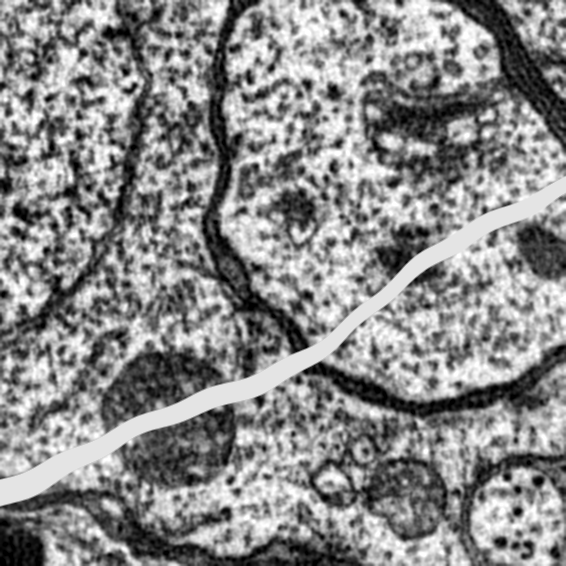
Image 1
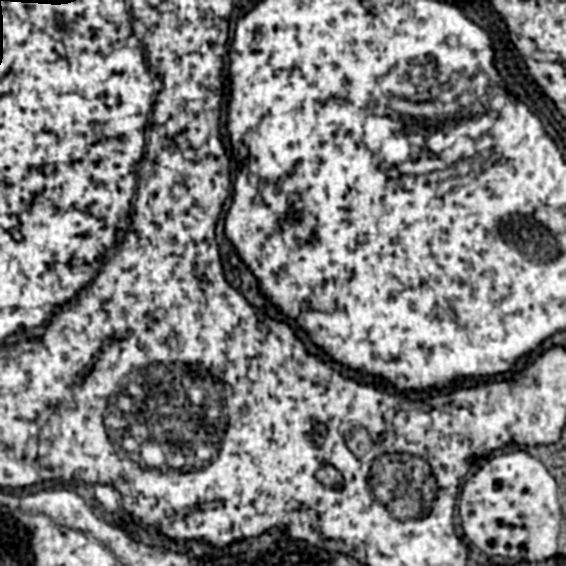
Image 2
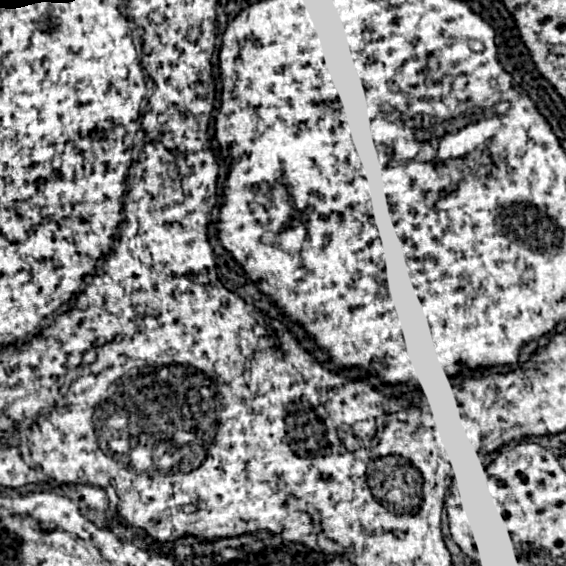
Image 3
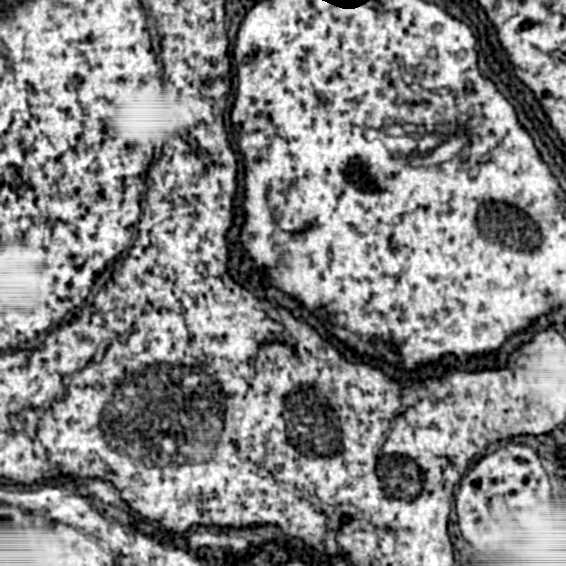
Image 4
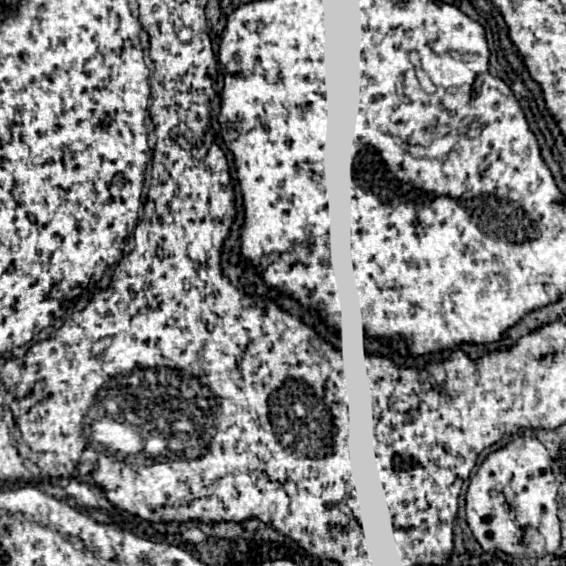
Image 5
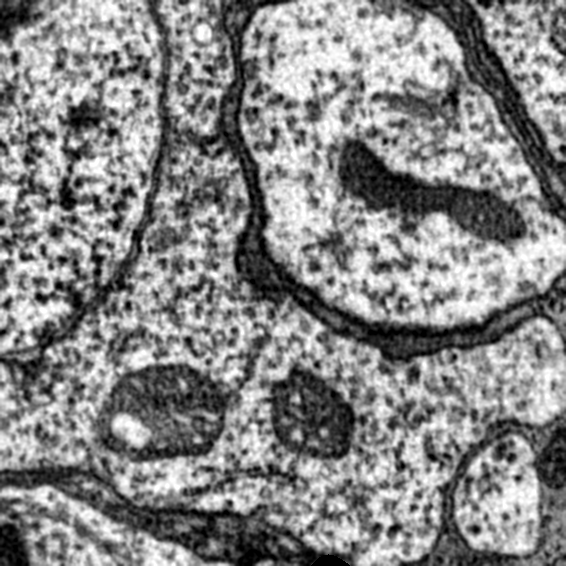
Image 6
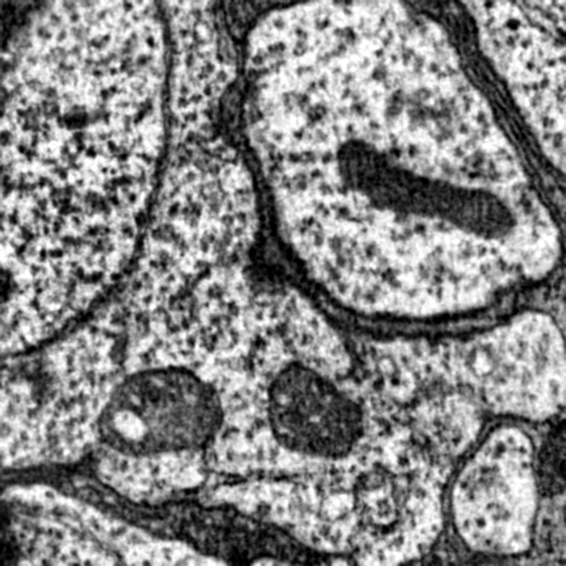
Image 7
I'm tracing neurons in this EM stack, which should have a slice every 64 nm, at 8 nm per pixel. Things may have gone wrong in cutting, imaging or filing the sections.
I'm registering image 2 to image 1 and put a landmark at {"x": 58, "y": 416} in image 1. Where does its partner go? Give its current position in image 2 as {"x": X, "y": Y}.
{"x": 61, "y": 422}

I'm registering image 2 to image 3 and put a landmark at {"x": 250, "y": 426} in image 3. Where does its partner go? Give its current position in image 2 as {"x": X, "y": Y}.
{"x": 258, "y": 423}

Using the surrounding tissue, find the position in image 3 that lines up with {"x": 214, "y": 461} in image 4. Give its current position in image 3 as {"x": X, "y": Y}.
{"x": 202, "y": 465}

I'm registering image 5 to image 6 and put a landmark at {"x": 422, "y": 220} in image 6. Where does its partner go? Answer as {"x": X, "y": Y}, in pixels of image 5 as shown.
{"x": 430, "y": 219}

